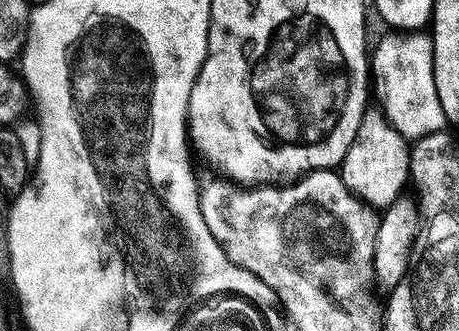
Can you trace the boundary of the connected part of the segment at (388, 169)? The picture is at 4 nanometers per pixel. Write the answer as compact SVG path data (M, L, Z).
M371 109L362 111L358 127L351 138L349 152L341 163L341 177L357 194L372 203L391 204L400 197L403 185L408 185L411 176L411 146L382 109Z

